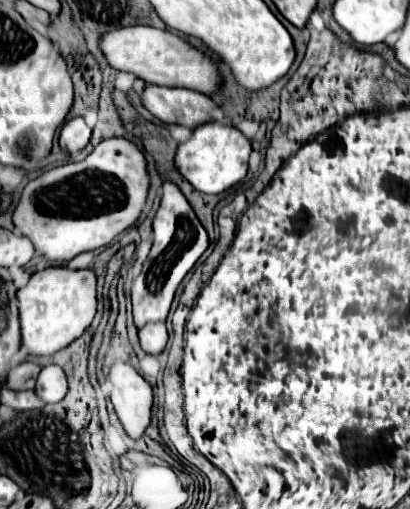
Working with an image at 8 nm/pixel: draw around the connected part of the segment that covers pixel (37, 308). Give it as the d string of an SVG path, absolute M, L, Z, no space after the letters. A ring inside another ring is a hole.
M50 266L34 272L30 282L18 290L22 346L36 356L50 356L74 342L92 324L96 314L96 274L94 270L72 270Z

